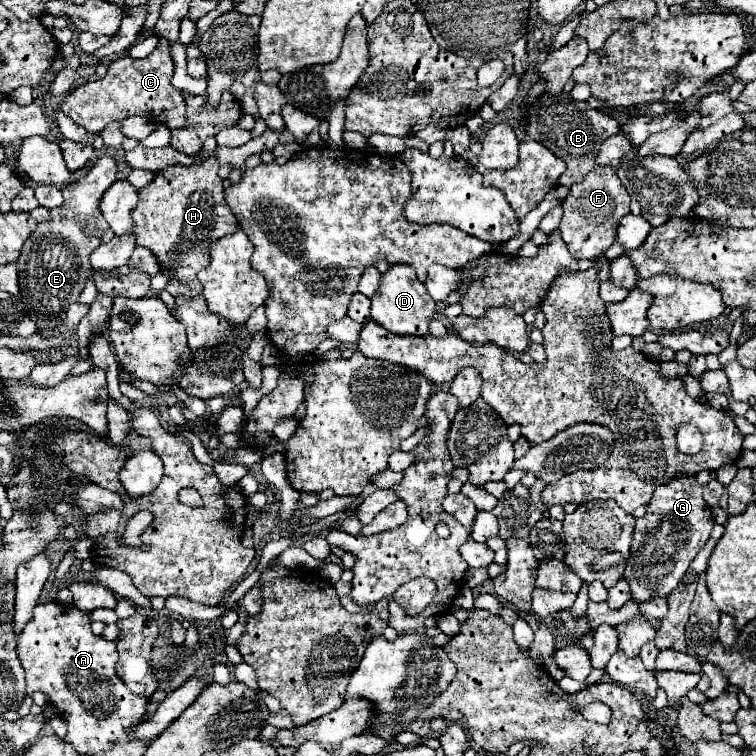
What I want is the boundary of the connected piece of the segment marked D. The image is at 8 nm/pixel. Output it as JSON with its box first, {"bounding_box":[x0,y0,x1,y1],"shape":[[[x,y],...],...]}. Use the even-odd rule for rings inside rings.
{"bounding_box":[371,263,435,335],"shape":[[[397,263],[381,275],[379,291],[371,297],[371,317],[385,329],[399,335],[429,335],[429,323],[435,315],[435,301],[425,291],[425,285],[417,279],[415,269]]]}

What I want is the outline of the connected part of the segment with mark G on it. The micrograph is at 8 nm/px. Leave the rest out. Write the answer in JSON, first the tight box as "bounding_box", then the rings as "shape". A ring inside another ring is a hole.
{"bounding_box":[623,473,711,601],"shape":[[[679,473],[667,485],[657,487],[653,499],[647,505],[645,517],[637,519],[631,555],[623,573],[623,579],[631,587],[633,599],[649,601],[655,597],[667,597],[675,589],[675,583],[679,583],[679,579],[689,569],[691,559],[707,541],[711,527],[711,509],[707,507],[701,495],[701,485],[693,475]]]}

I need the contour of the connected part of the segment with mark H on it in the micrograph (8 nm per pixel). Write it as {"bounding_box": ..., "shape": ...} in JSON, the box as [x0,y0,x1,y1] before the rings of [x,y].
{"bounding_box":[131,159,239,297],"shape":[[[211,159],[211,163],[201,163],[199,167],[163,169],[147,187],[139,189],[139,203],[131,211],[137,245],[145,245],[155,251],[155,257],[163,267],[161,273],[169,277],[165,289],[173,297],[201,295],[197,273],[209,263],[211,243],[239,227],[223,199],[225,187],[217,169],[219,163],[215,163],[215,159]]]}

